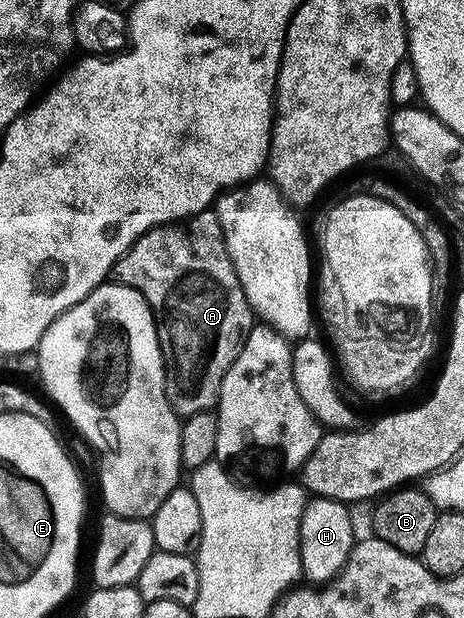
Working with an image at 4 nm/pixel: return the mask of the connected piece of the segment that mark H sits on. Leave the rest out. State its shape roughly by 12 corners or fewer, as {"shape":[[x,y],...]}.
{"shape":[[314,497],[300,523],[302,577],[325,587],[356,544],[351,506]]}

